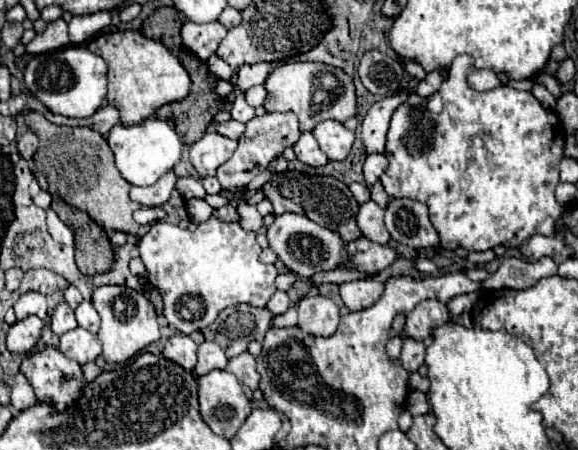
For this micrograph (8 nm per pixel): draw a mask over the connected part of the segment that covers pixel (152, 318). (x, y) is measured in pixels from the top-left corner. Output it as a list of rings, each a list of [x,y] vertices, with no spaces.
[[[101,285],[93,289],[91,301],[101,317],[101,327],[97,337],[103,345],[101,357],[107,363],[124,363],[127,359],[135,357],[147,345],[159,341],[157,313],[143,293],[123,285]]]

